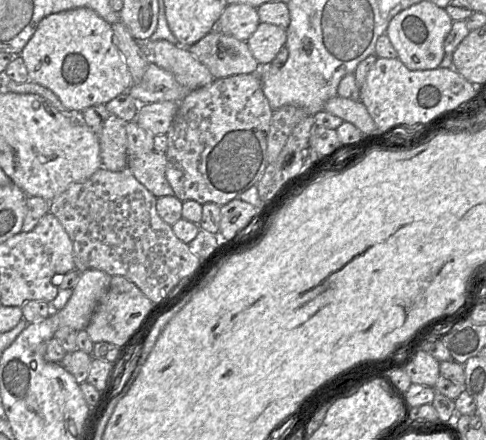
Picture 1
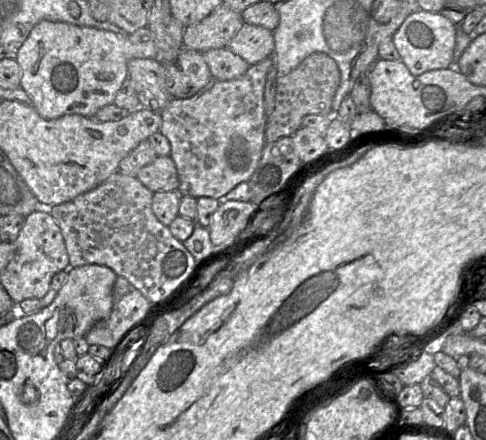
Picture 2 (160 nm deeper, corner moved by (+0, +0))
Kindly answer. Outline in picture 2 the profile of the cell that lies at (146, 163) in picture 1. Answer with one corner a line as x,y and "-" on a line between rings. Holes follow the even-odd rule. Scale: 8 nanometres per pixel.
157,156
141,168
136,177
153,193
177,191
179,188
177,169
170,156

